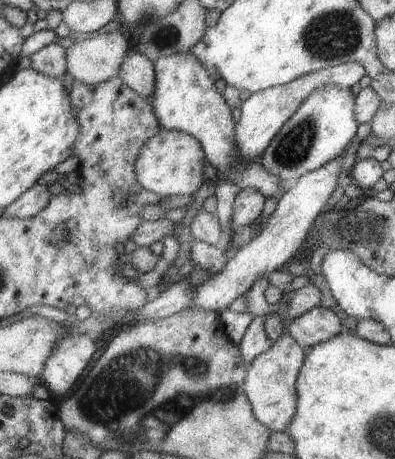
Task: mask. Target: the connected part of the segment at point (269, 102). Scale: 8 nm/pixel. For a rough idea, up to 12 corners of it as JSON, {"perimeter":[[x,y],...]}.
{"perimeter":[[350,61],[251,94],[235,124],[246,162],[315,90],[350,89],[366,74]]}

